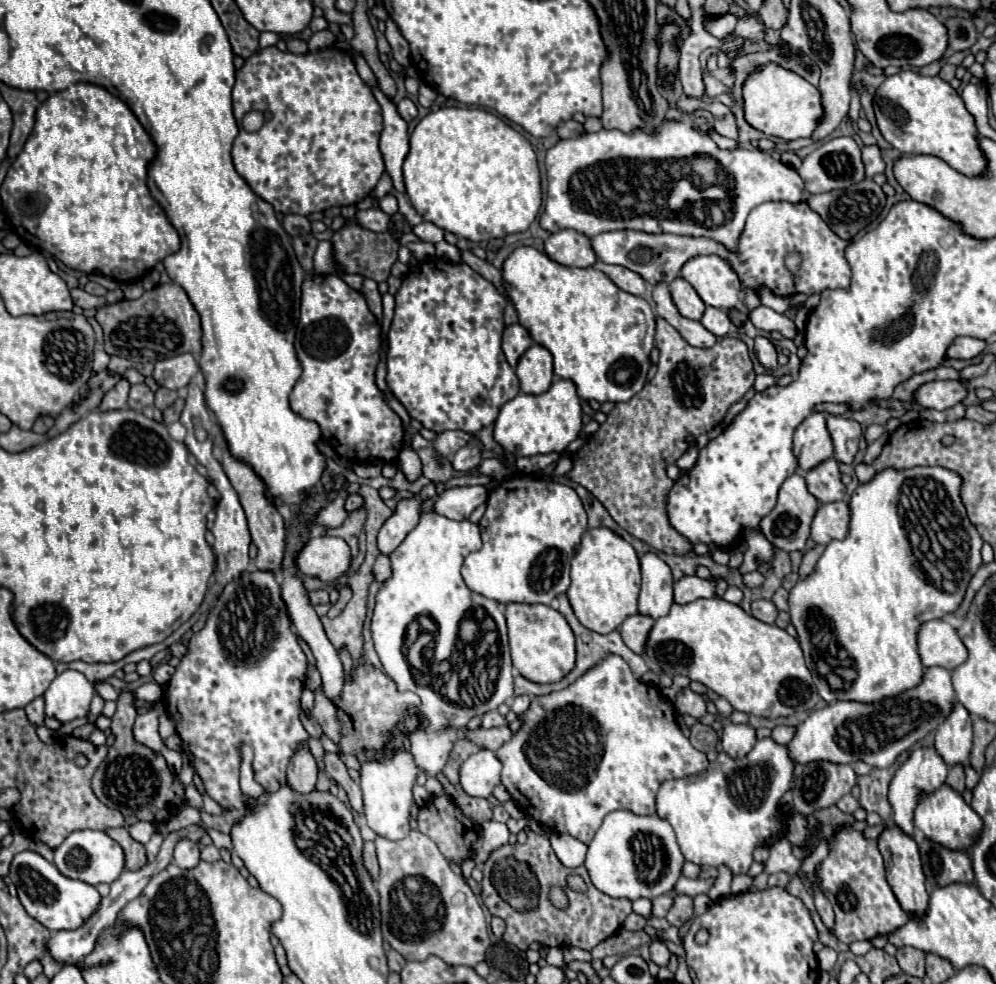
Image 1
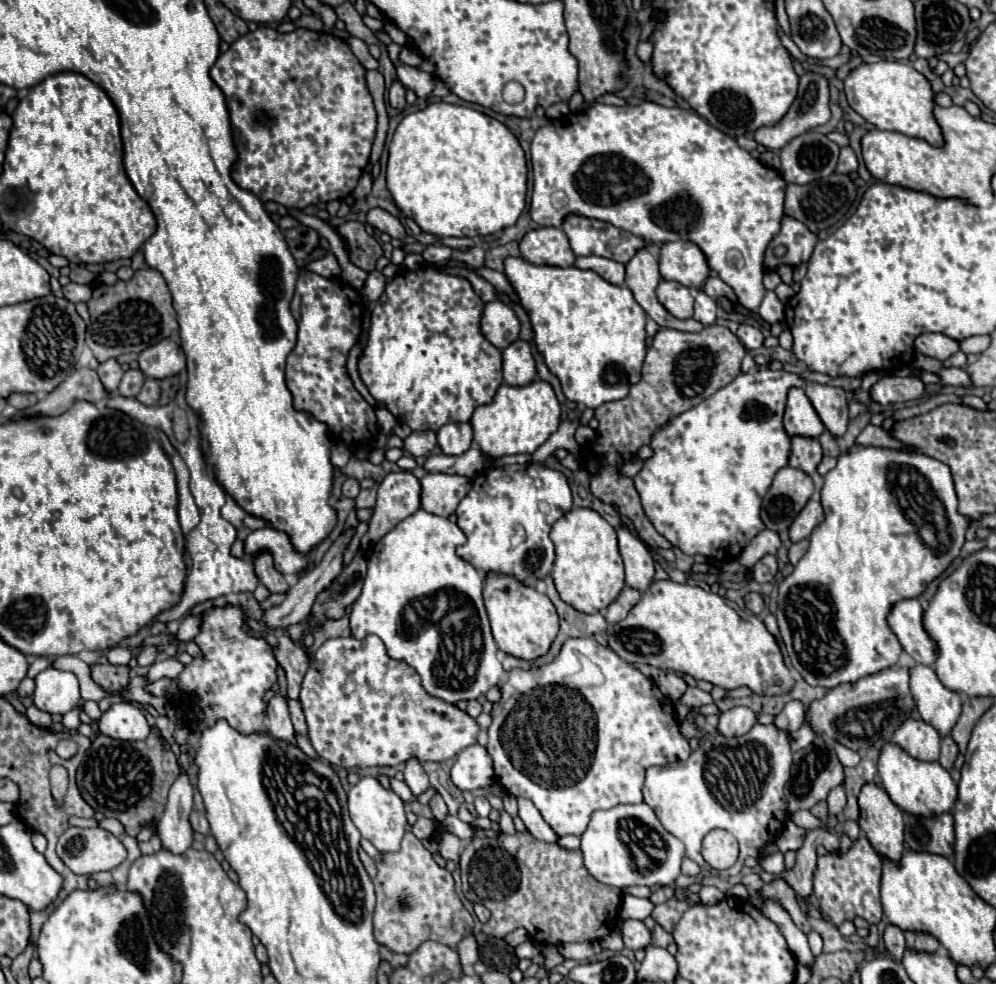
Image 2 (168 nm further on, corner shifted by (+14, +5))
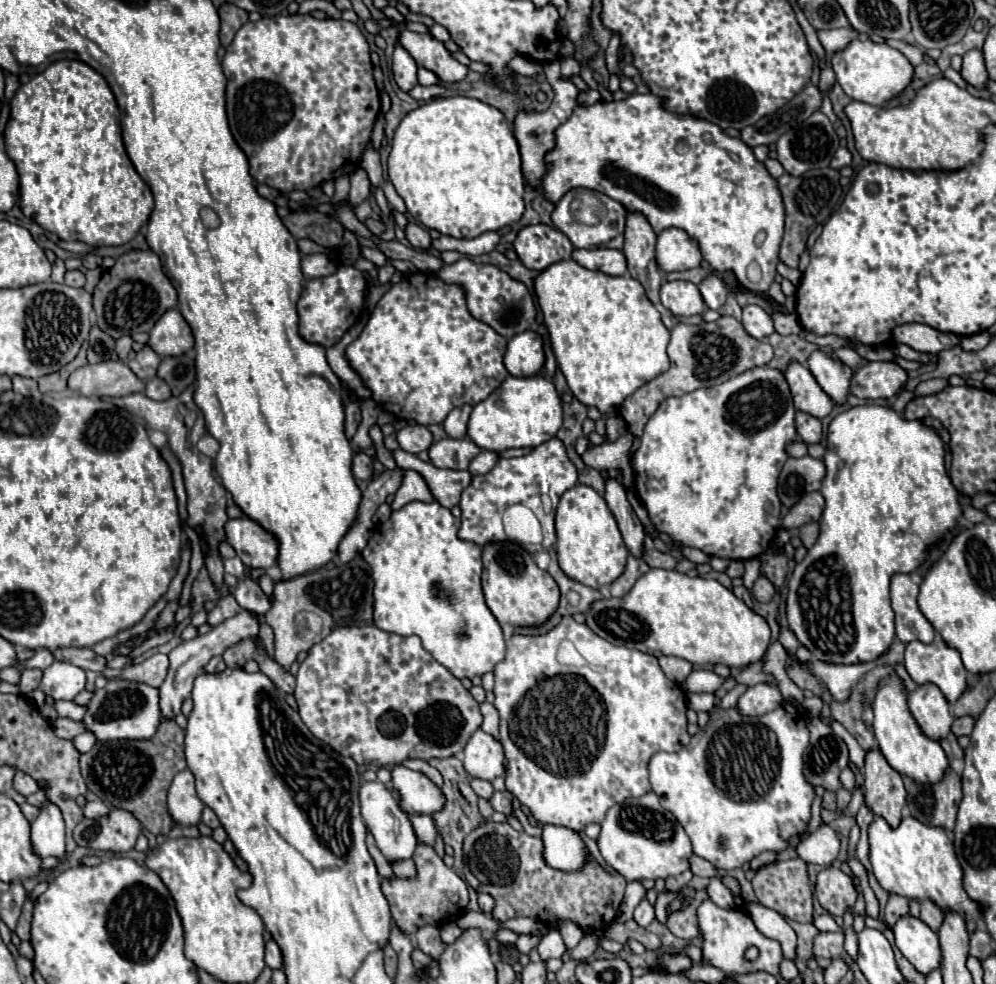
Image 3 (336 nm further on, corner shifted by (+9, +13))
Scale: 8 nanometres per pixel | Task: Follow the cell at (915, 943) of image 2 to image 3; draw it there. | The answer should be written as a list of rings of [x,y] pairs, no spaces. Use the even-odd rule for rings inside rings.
[[[912,899],[910,901],[910,913],[914,917],[922,919],[932,931],[938,931],[940,925],[942,925],[942,919],[944,919],[942,909],[934,901],[916,901],[916,899]]]

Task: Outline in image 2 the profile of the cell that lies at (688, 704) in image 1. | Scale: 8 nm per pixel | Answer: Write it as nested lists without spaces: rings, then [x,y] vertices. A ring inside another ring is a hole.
[[[673,671],[661,673],[655,683],[657,683],[657,687],[661,689],[661,693],[663,693],[665,697],[669,697],[671,701],[677,701],[677,699],[685,693],[685,689],[687,689],[687,683],[685,683],[677,673],[673,673]]]

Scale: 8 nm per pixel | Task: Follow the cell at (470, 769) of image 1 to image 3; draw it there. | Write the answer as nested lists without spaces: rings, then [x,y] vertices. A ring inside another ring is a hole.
[[[478,729],[464,747],[462,763],[470,777],[494,781],[504,775],[504,749],[498,739]]]

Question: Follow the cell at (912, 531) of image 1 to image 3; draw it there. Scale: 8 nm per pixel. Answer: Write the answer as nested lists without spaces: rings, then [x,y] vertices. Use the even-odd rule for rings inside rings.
[[[856,405],[850,407],[848,411],[842,411],[830,421],[828,427],[828,443],[826,443],[826,453],[824,453],[824,463],[826,463],[826,477],[822,481],[820,493],[826,499],[824,513],[820,517],[820,537],[814,543],[812,549],[808,549],[808,555],[804,561],[800,561],[788,581],[788,599],[786,599],[786,617],[792,633],[798,637],[798,641],[808,647],[814,655],[814,659],[828,661],[828,663],[864,663],[864,661],[874,661],[882,653],[888,651],[892,639],[894,639],[894,611],[890,607],[890,595],[888,595],[888,585],[890,577],[894,573],[912,573],[926,557],[926,547],[930,543],[936,543],[944,531],[952,529],[962,515],[962,507],[958,503],[958,491],[954,489],[946,467],[944,467],[944,443],[938,437],[938,433],[924,425],[920,419],[906,419],[900,413],[896,413],[888,405]]]

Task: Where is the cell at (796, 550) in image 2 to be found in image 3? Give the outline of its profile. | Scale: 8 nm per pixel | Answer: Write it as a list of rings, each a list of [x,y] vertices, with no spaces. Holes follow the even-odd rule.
[[[808,523],[808,525],[804,525],[804,527],[800,529],[800,539],[802,539],[804,547],[810,549],[810,547],[816,543],[816,539],[818,539],[818,523]]]

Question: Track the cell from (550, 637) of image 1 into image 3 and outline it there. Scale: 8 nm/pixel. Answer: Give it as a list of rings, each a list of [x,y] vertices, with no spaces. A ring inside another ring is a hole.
[[[502,541],[502,543],[486,543],[482,547],[482,589],[486,597],[486,605],[490,607],[492,615],[498,619],[498,623],[512,623],[516,627],[522,625],[534,625],[534,623],[544,623],[558,607],[560,591],[556,581],[552,579],[550,573],[542,571],[536,563],[532,553],[528,553],[524,547],[514,545],[514,541]]]

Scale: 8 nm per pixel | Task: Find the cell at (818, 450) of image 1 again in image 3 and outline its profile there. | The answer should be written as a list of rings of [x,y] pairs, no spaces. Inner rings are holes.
[[[792,359],[784,371],[784,377],[790,385],[794,407],[798,411],[806,411],[818,419],[826,417],[832,411],[834,401],[824,393],[824,389],[818,385],[808,367]]]

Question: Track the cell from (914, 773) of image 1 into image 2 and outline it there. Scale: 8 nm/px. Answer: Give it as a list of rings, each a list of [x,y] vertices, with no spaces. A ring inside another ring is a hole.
[[[907,719],[891,737],[891,743],[901,747],[913,759],[933,763],[939,759],[939,733],[925,721]]]

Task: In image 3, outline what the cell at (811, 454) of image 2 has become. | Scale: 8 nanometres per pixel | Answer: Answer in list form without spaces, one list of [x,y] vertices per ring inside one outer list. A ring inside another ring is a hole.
[[[796,411],[796,429],[798,435],[806,441],[806,443],[818,443],[822,437],[822,423],[818,417],[808,415],[804,411]]]

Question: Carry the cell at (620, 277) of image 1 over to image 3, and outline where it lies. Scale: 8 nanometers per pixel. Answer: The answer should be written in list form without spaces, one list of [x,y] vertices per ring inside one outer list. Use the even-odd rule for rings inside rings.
[[[574,249],[572,259],[586,269],[594,269],[606,275],[626,273],[626,257],[618,249]]]

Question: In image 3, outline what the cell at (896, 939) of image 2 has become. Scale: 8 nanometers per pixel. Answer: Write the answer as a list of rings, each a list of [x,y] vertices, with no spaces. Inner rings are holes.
[[[890,895],[886,909],[884,909],[884,919],[892,927],[898,917],[908,913],[908,899],[904,895]]]

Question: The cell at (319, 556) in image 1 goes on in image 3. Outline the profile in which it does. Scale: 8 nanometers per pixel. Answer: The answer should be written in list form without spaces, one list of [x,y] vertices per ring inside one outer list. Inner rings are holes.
[[[248,517],[228,519],[224,533],[226,541],[234,547],[236,555],[248,569],[266,569],[265,573],[274,581],[280,579],[280,569],[276,566],[278,543],[256,521]]]

